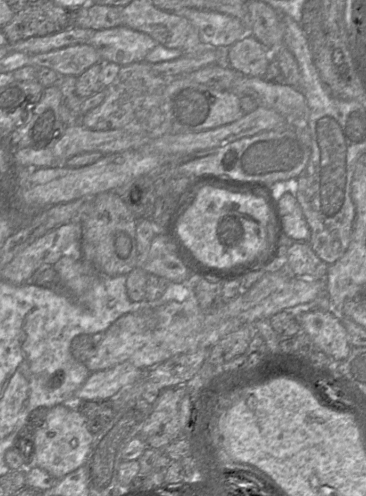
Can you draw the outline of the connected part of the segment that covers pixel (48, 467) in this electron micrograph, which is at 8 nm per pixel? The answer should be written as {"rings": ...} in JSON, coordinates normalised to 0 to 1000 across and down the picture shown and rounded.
{"rings":[[[153,817],[131,825],[112,855],[90,871],[77,940],[107,942],[161,968],[232,935],[254,889],[257,875],[213,821]]]}

